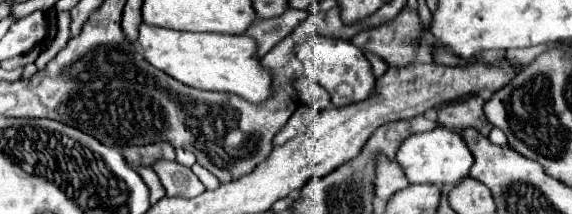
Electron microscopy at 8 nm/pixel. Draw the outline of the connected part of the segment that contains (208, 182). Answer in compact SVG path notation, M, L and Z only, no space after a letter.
M195 164L191 170L193 170L193 172L195 172L195 176L205 184L205 188L207 188L207 190L215 190L217 186L221 186L221 182L219 182L219 180L209 172L209 170L205 170L203 166Z

